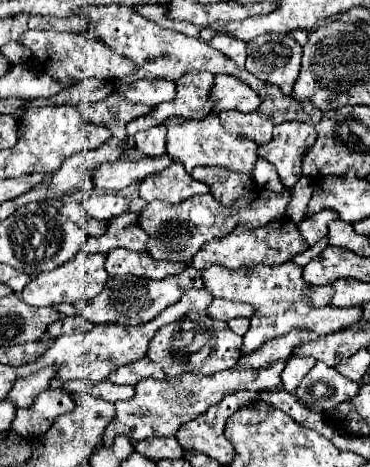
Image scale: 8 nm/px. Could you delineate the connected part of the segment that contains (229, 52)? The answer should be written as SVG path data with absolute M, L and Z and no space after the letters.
M215 35L211 41L209 41L211 47L215 47L217 51L221 51L223 55L227 55L229 59L233 59L239 67L245 67L245 41L239 41L231 35Z

